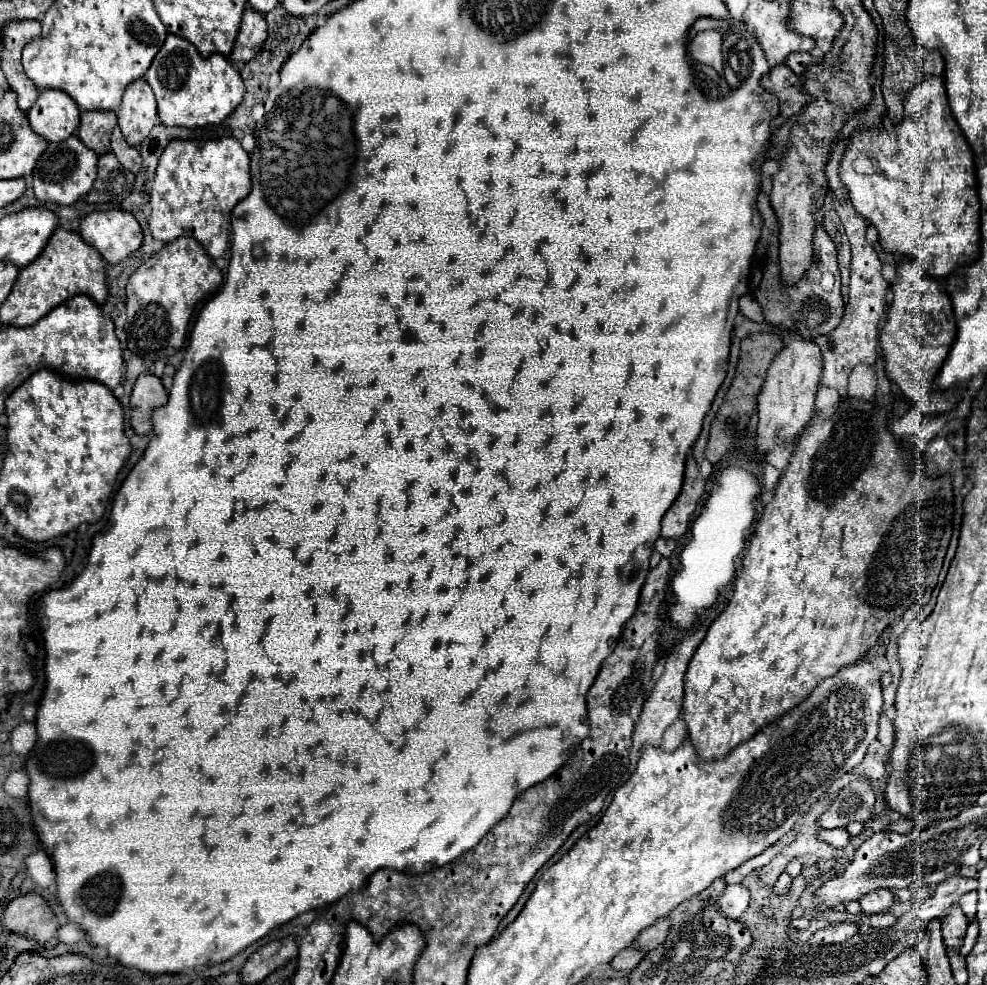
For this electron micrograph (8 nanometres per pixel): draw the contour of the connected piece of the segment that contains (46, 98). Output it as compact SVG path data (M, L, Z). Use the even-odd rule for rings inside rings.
M42 90L38 102L26 114L32 130L48 142L62 142L76 134L80 122L76 102L62 90Z

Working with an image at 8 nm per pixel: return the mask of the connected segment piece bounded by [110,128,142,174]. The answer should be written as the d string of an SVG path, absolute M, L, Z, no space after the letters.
M116 128L116 130L112 132L112 142L110 142L110 146L112 146L112 152L116 154L118 162L120 162L126 170L130 170L130 172L134 172L134 174L140 170L140 166L142 166L140 152L138 152L138 148L132 148L132 146L126 144L126 140L122 138L120 128Z

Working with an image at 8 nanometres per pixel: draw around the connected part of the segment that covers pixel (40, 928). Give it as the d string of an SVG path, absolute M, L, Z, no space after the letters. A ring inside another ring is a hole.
M36 892L14 898L8 904L2 922L14 932L38 940L44 948L52 948L58 942L58 918L50 910L48 902Z

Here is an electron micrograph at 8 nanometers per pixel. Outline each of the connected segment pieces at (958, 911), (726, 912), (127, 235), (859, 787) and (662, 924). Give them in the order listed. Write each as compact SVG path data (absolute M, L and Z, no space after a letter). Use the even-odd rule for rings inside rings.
M952 908L942 920L942 936L948 948L960 948L964 944L964 934L968 928L968 918L962 908Z
M734 884L722 892L722 896L716 900L716 908L722 916L734 920L742 916L742 912L748 908L748 902L750 902L750 892L742 884Z
M92 212L80 222L80 236L100 250L108 264L118 264L142 246L142 228L130 212Z
M866 778L850 782L818 818L820 828L846 828L848 822L866 822L872 816L874 792Z
M660 918L654 926L646 928L646 930L638 936L638 940L634 942L634 946L636 946L636 948L642 948L644 952L650 952L650 950L658 948L658 946L666 940L668 930L670 930L670 920L668 920L668 918Z

